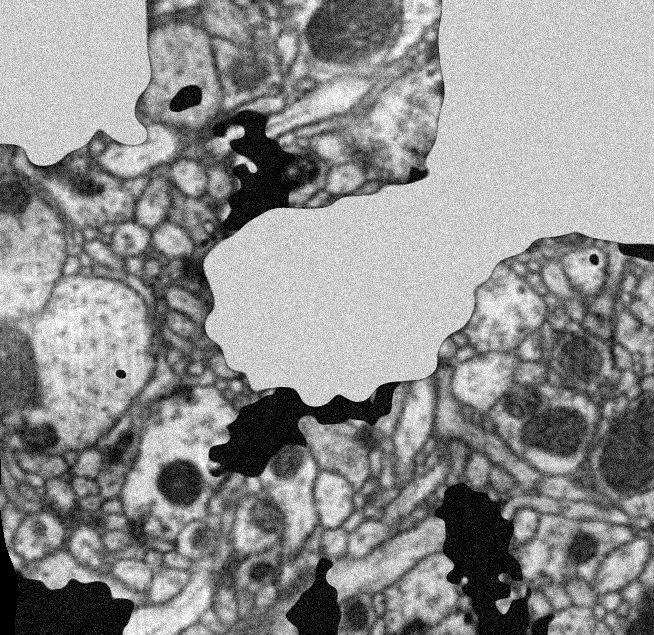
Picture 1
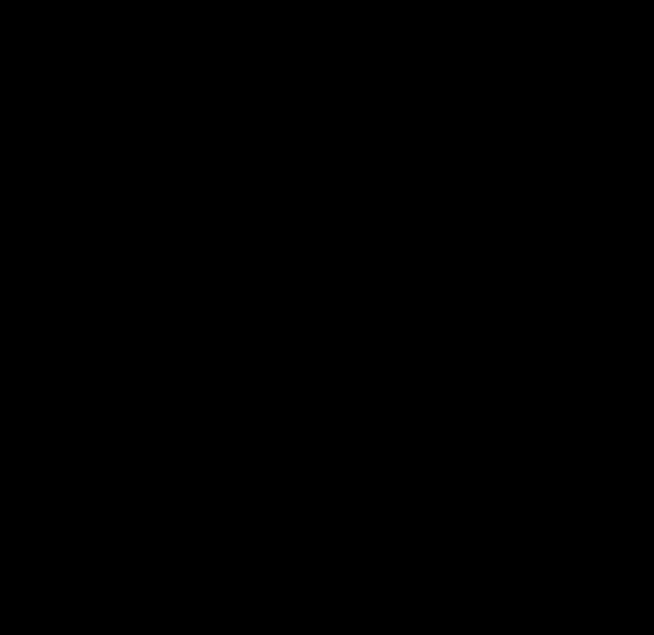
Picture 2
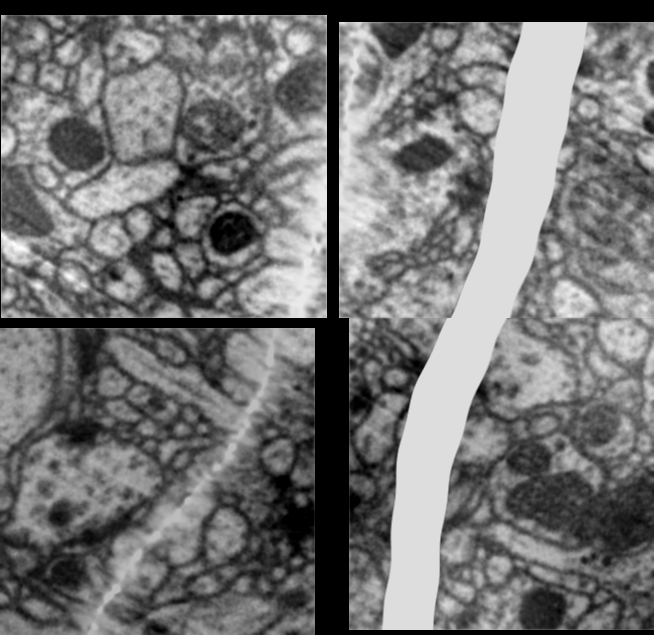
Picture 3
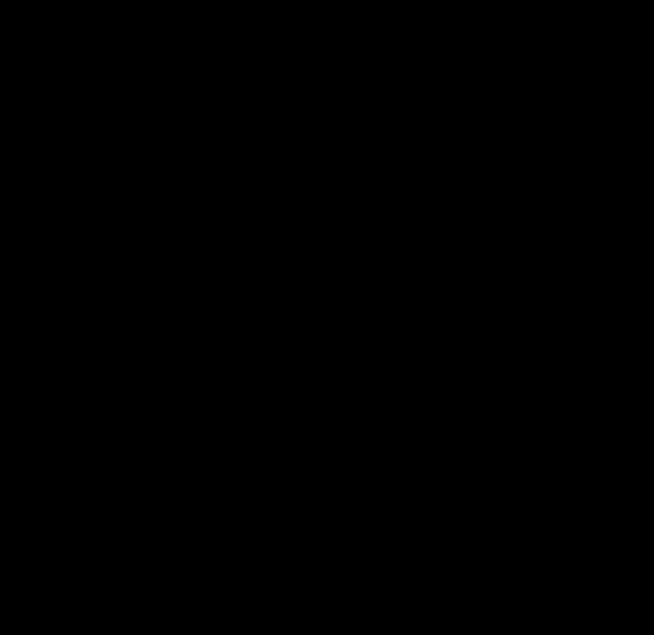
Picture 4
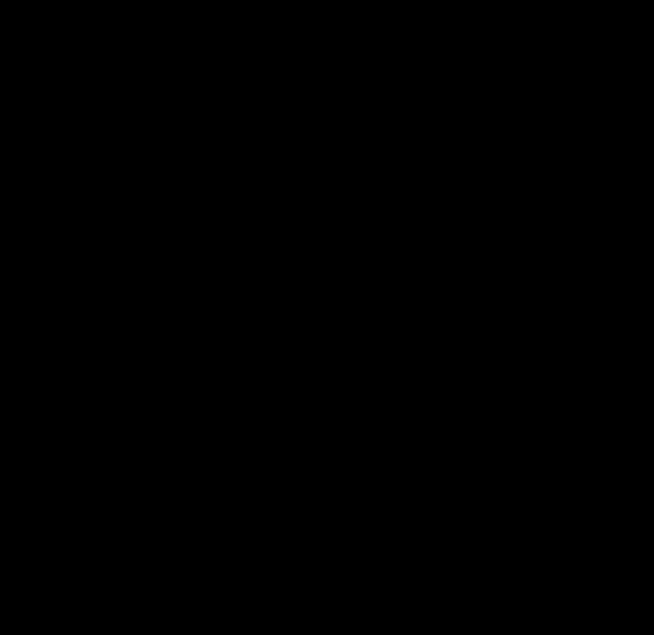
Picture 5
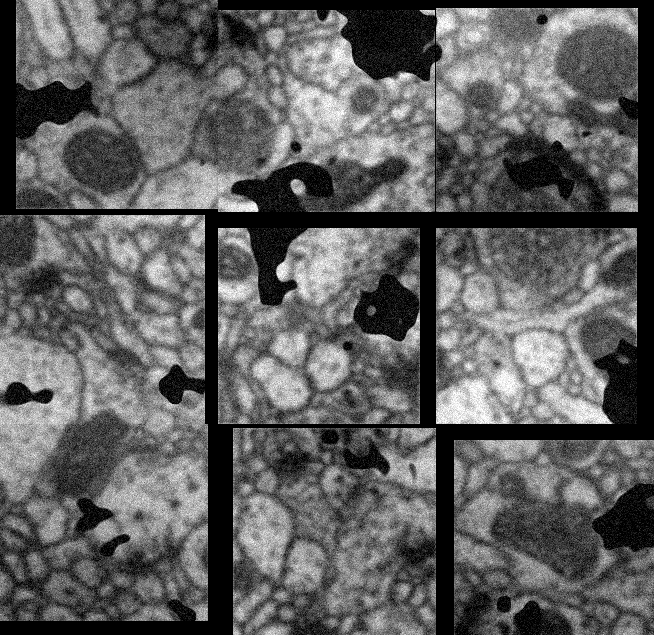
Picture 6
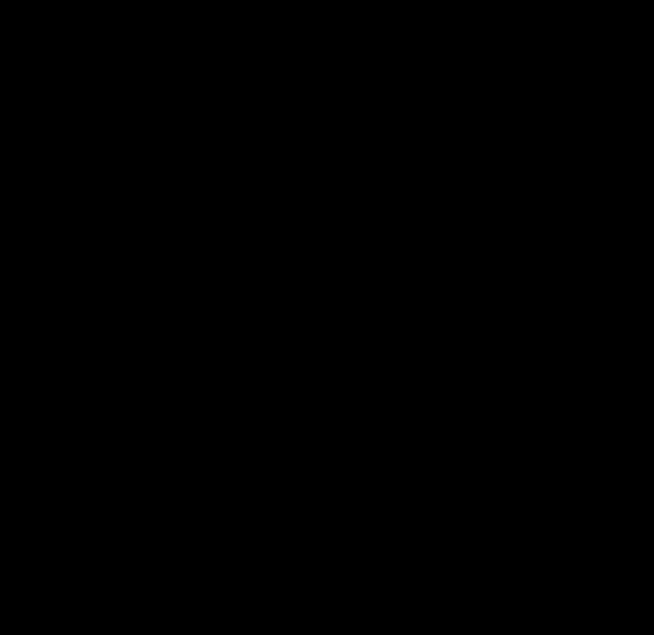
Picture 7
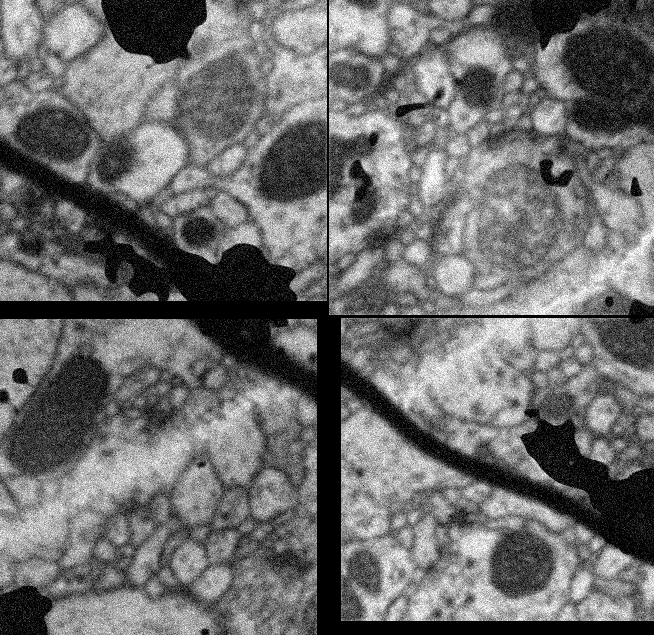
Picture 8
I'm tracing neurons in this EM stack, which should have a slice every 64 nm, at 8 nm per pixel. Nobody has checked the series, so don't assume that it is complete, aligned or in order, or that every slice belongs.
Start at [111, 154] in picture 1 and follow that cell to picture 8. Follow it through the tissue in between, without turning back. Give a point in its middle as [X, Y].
[142, 165]

